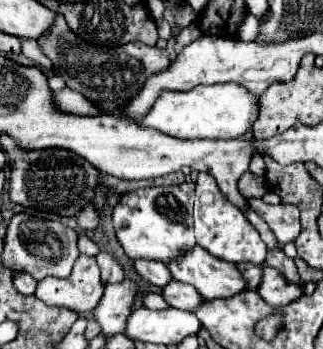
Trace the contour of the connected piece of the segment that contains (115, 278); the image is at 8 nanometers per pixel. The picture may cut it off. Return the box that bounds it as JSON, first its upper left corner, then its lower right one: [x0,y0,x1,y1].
[97,253,123,285]

